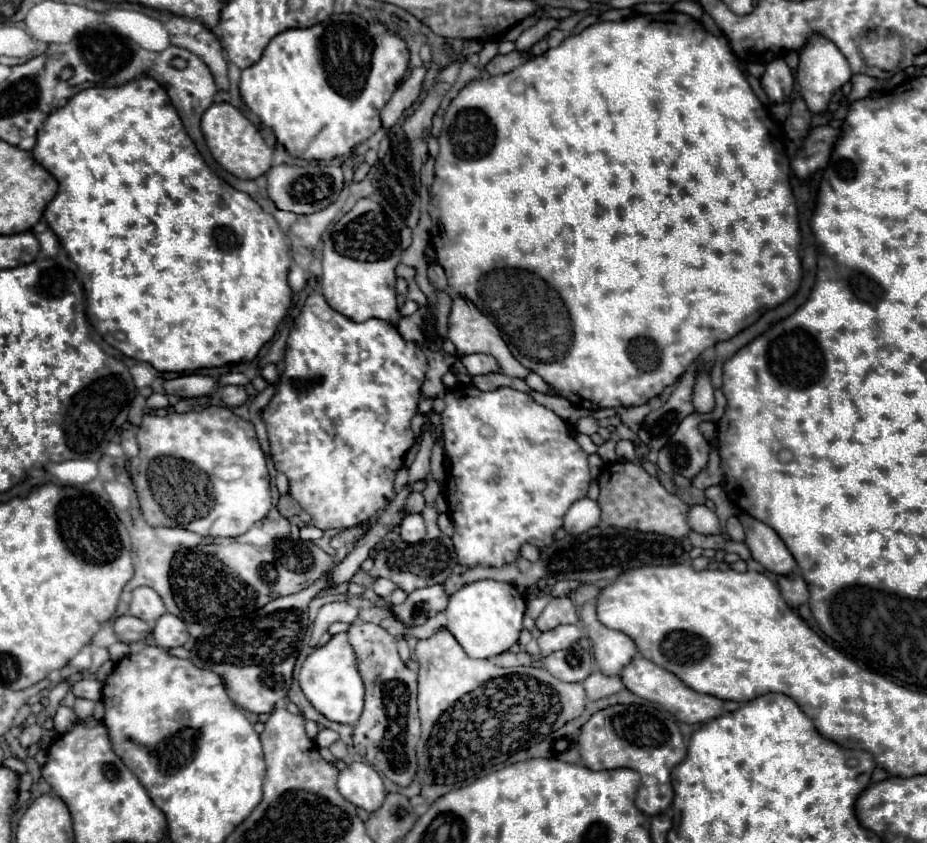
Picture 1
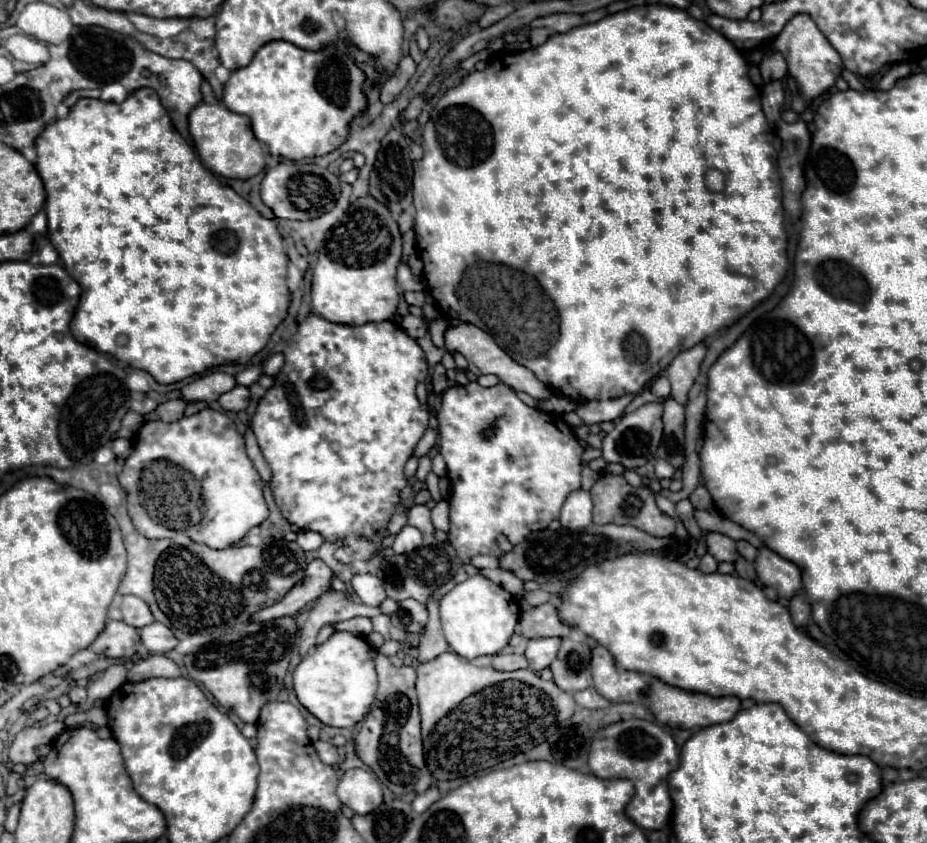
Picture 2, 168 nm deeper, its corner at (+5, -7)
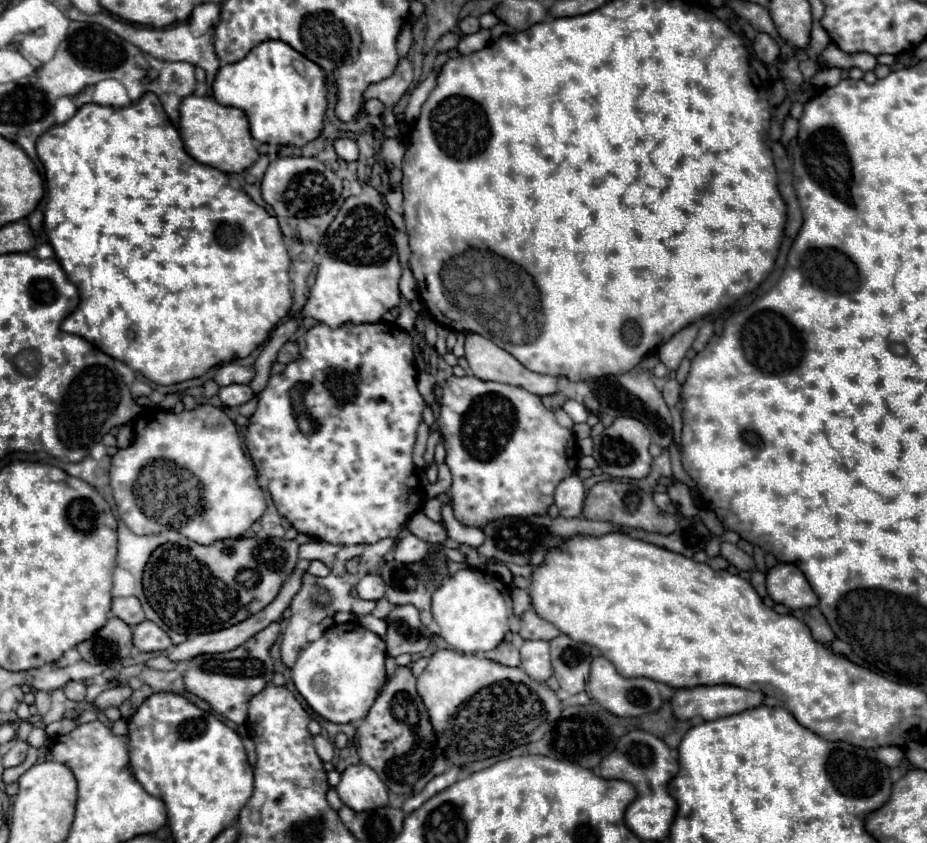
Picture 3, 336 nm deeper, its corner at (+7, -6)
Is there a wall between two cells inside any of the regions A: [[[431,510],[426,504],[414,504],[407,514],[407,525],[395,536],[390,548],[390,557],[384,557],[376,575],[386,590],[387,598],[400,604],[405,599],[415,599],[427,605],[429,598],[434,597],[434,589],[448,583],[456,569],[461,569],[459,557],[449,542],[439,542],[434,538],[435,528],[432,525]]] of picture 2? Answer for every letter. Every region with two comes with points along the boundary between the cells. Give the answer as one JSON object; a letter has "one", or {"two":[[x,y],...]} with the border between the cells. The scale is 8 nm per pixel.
{"A":{"two":[[407,524],[414,526],[421,533],[422,544],[418,548],[402,554],[391,553]]}}

